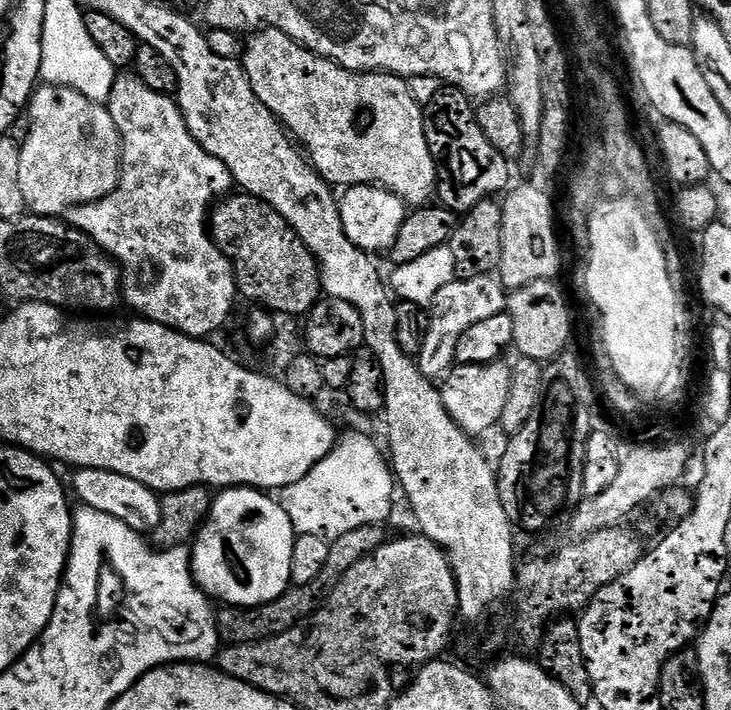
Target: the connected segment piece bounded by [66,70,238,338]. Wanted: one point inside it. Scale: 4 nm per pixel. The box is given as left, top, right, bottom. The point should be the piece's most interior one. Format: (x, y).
(168, 184)

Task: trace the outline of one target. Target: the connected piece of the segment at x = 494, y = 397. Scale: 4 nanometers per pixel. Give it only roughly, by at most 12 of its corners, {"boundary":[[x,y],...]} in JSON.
{"boundary":[[456,364],[440,397],[479,438],[500,423],[512,364]]}

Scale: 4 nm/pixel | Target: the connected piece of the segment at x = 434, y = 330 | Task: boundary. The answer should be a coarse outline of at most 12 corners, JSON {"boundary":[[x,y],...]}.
{"boundary":[[491,273],[442,287],[416,360],[431,380],[455,363],[458,338],[507,311]]}

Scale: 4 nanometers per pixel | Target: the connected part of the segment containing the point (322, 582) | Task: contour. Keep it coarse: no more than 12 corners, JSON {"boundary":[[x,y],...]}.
{"boundary":[[379,524],[330,543],[322,574],[274,602],[215,613],[225,645],[286,634],[324,605],[350,566],[386,542]]}

